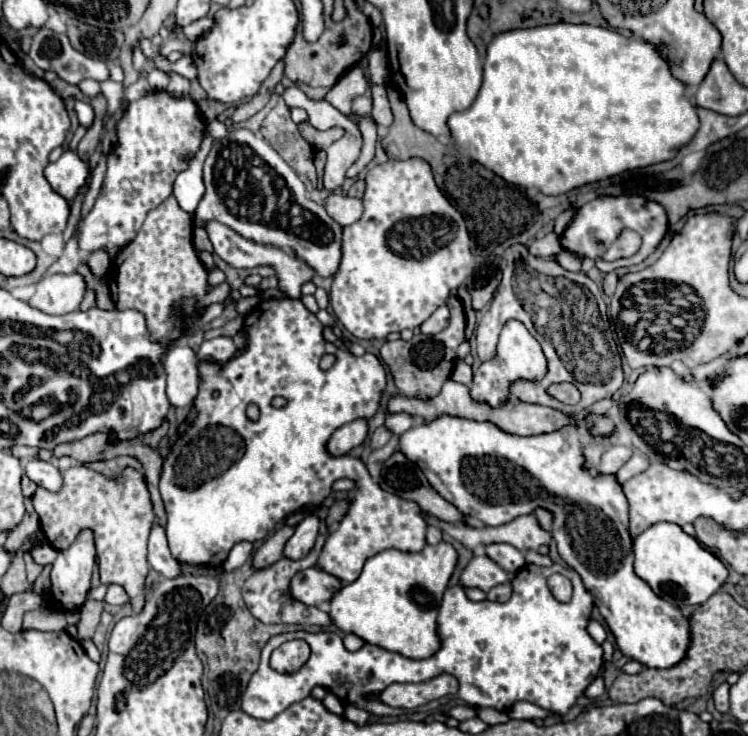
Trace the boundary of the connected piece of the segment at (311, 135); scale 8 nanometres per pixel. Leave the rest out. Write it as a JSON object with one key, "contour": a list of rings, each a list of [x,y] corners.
{"contour":[[[308,122],[298,124],[298,129],[300,130],[300,134],[302,134],[314,148],[328,148],[332,142],[336,142],[336,140],[340,140],[340,138],[344,136],[344,130],[340,130],[340,128],[332,128],[336,134],[324,134],[324,132],[312,128]]]}

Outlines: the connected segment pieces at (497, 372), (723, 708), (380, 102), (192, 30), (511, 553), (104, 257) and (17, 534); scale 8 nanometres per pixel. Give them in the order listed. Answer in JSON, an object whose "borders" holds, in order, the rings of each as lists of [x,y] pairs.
{"borders":[[[[512,320],[512,322],[506,322],[500,332],[496,354],[490,360],[482,362],[478,372],[474,374],[470,394],[472,394],[474,402],[484,402],[488,406],[504,406],[504,402],[512,400],[510,386],[514,382],[518,382],[518,380],[538,382],[544,378],[546,372],[548,372],[548,364],[546,364],[540,342],[536,342],[536,338],[532,338],[532,334],[528,334],[528,330],[522,322]]],[[[722,684],[714,692],[714,704],[716,704],[718,712],[730,712],[730,694],[728,694],[728,690],[730,690],[730,686]]],[[[370,84],[370,90],[372,90],[372,98],[374,98],[372,100],[372,118],[378,126],[388,128],[392,124],[392,112],[390,112],[390,104],[386,98],[386,88]]],[[[204,17],[183,28],[183,32],[187,39],[195,42],[205,32],[209,31],[214,24],[214,20],[210,17]]],[[[504,542],[500,544],[492,544],[492,546],[484,546],[486,554],[496,562],[500,564],[508,574],[516,574],[526,562],[524,562],[524,556],[520,550],[516,550],[514,546],[508,546]]],[[[98,250],[98,252],[92,252],[90,258],[88,258],[88,264],[92,268],[94,274],[98,276],[104,276],[108,272],[108,266],[110,266],[110,260],[108,260],[108,254],[104,250]]],[[[26,498],[26,514],[24,514],[24,520],[8,534],[8,540],[6,540],[6,544],[4,544],[4,550],[8,550],[10,554],[14,554],[14,552],[22,546],[22,542],[24,542],[32,532],[38,532],[38,530],[40,530],[38,514],[34,512],[30,498]]]]}

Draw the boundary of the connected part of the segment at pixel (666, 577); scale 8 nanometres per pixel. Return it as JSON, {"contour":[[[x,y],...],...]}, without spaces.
{"contour":[[[660,522],[644,530],[638,538],[634,538],[634,572],[664,600],[674,606],[700,606],[712,594],[720,590],[720,586],[728,578],[728,568],[706,548],[698,544],[696,538],[688,536],[678,524]]]}

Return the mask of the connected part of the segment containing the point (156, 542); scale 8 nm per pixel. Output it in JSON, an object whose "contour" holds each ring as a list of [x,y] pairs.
{"contour":[[[154,522],[148,538],[148,564],[166,578],[174,578],[180,574],[180,564],[172,558],[164,528],[158,522]]]}

